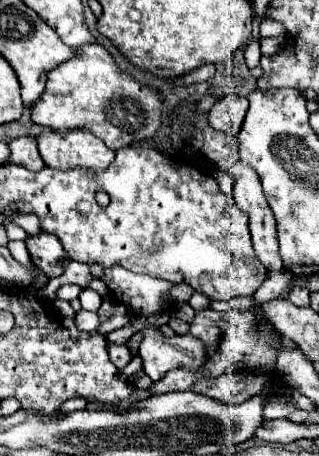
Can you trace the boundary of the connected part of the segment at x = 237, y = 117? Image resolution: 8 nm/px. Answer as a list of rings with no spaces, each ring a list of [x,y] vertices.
[[[225,96],[211,106],[207,112],[207,122],[213,130],[225,132],[227,136],[237,136],[247,112],[247,98],[243,96]]]

